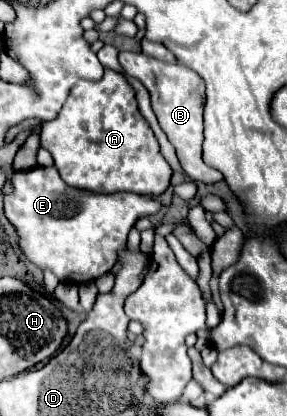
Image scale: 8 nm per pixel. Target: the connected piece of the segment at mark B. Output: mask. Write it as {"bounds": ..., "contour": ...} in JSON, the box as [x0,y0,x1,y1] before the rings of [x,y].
{"bounds":[119,52,219,184],"contour":[[[119,52],[119,64],[123,66],[127,76],[135,76],[143,82],[143,86],[151,94],[151,106],[159,120],[159,126],[167,134],[169,142],[175,146],[177,158],[183,170],[199,182],[213,184],[219,182],[219,170],[207,166],[201,158],[201,144],[203,144],[203,106],[205,106],[205,82],[199,74],[189,70],[183,64],[165,64],[143,52]]]}

